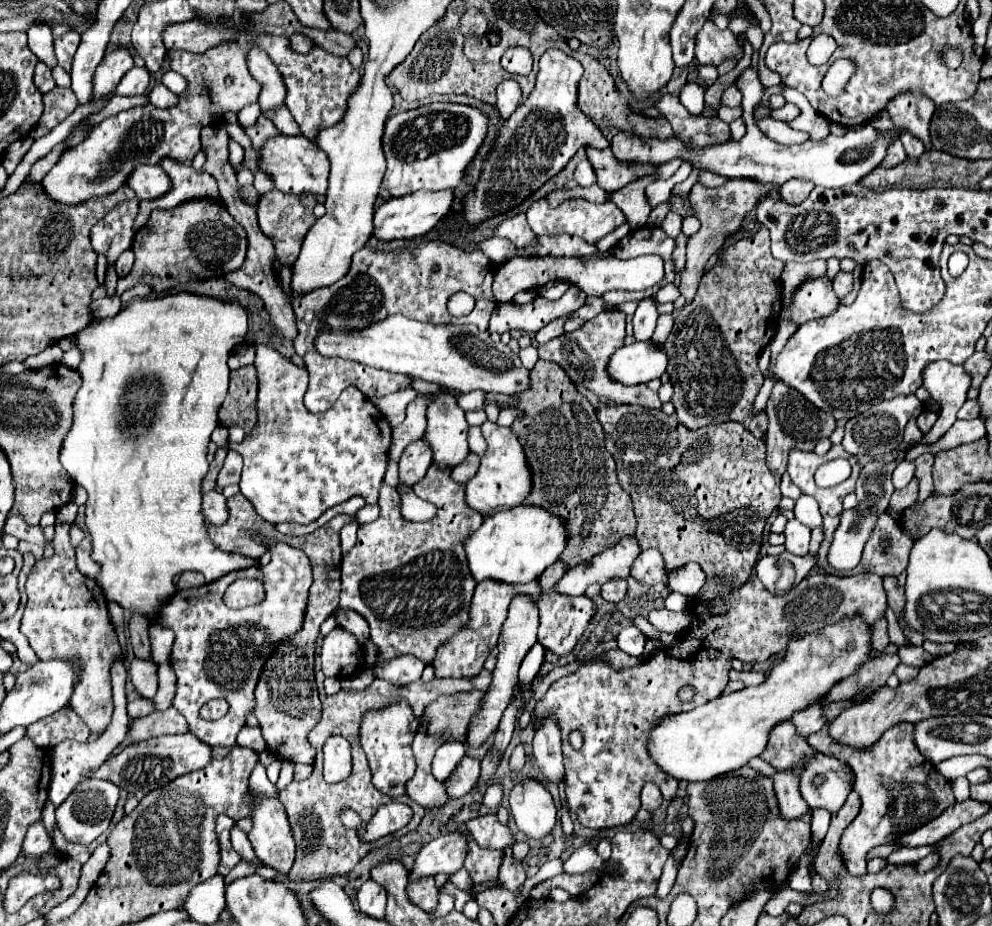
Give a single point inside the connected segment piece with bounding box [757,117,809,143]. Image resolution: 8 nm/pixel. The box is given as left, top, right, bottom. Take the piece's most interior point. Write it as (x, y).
(779, 131)

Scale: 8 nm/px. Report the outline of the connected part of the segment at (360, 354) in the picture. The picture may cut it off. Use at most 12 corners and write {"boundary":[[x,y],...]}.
{"boundary":[[391,315],[321,329],[315,347],[461,393],[517,395],[531,375],[475,325]]}

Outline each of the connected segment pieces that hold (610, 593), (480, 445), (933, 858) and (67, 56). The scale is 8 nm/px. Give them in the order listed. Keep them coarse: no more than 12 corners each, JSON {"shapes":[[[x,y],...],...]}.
{"shapes":[[[609,581],[601,597],[619,603],[627,593],[627,581]],[[469,427],[469,449],[479,457],[487,451],[487,441],[479,427]],[[937,853],[927,855],[915,863],[915,871],[923,873],[931,871],[939,863]],[[77,31],[55,41],[57,65],[71,71],[73,55],[81,41]]]}

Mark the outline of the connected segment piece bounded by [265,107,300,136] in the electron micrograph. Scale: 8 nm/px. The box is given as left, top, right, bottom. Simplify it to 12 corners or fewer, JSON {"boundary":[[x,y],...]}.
{"boundary":[[287,107],[267,111],[280,133],[300,134],[299,125]]}

